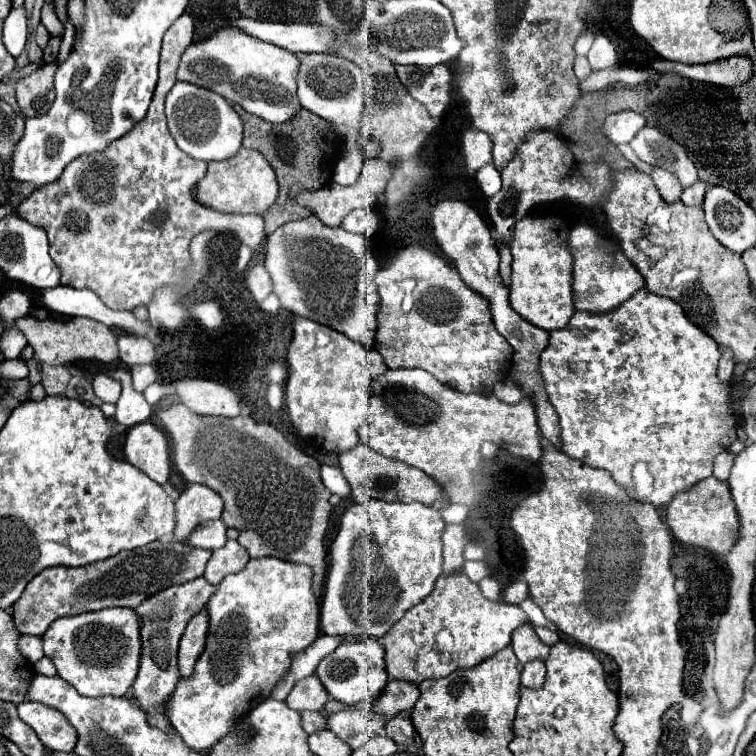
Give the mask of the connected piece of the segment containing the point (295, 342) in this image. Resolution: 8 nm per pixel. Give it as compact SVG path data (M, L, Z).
M296 317L296 321L294 321L294 337L288 347L288 357L286 357L288 371L290 371L288 381L286 381L286 391L284 391L286 409L288 409L288 417L290 417L292 425L298 429L298 433L304 439L312 441L314 445L322 447L324 451L342 453L342 451L354 447L360 441L358 427L364 423L366 415L376 412L376 402L370 395L372 373L368 369L366 353L368 353L366 347L350 341L348 337L344 337L342 333L338 333L330 327L324 327L306 317Z

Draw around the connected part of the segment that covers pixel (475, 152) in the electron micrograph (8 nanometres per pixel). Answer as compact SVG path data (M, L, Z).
M470 127L462 137L462 149L464 149L464 163L468 169L478 171L480 167L488 165L492 161L492 141L490 135Z

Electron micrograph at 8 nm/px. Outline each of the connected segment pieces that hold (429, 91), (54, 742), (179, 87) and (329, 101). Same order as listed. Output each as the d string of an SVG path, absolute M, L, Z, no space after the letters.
M396 65L398 79L416 97L432 117L440 117L450 103L450 67L418 67L418 65Z
M22 701L18 705L18 715L24 723L28 723L38 739L50 749L50 751L72 751L76 745L76 731L66 721L62 713L56 709L44 707L42 703L34 701Z
M178 81L172 87L166 97L166 119L176 145L194 159L206 163L224 161L234 157L242 145L242 119L232 105L214 91L206 91L192 83Z
M300 53L300 67L298 67L296 83L298 83L298 91L296 91L298 103L304 109L316 113L318 117L328 119L332 123L332 127L336 129L336 133L346 141L344 155L334 169L332 181L338 185L354 185L360 177L364 159L378 153L378 149L374 149L374 145L370 145L370 149L366 149L366 155L362 155L362 151L356 147L358 127L360 127L362 111L364 111L364 77L362 77L362 71L352 61L338 57L338 55Z

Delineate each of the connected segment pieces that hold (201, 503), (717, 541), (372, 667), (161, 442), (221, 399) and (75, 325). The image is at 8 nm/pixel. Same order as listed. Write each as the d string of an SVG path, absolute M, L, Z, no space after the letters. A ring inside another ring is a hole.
M188 485L188 489L174 503L176 507L176 529L174 541L186 541L190 533L202 523L210 519L220 519L222 515L222 499L210 487L204 485Z
M714 475L702 479L692 489L678 493L666 507L666 523L678 541L704 547L718 555L726 555L738 539L738 513L734 509L734 501L728 485Z
M360 639L356 643L338 645L334 653L326 655L318 663L316 675L326 687L328 695L334 697L336 701L342 701L348 707L350 705L370 707L370 703L382 695L388 683L388 673L384 669L384 649L376 639Z
M144 421L142 425L134 425L128 431L124 445L126 461L144 471L152 481L164 485L170 477L170 455L168 455L168 439L160 427L152 421Z
M184 379L176 385L180 401L200 417L236 417L240 399L228 387L210 379Z
M21 317L15 322L16 327L27 336L27 342L34 347L34 359L38 363L62 365L66 361L80 359L96 359L100 363L114 363L118 359L116 333L102 325L100 321L88 317L74 317L70 321L54 321L54 319L36 319L36 317Z

